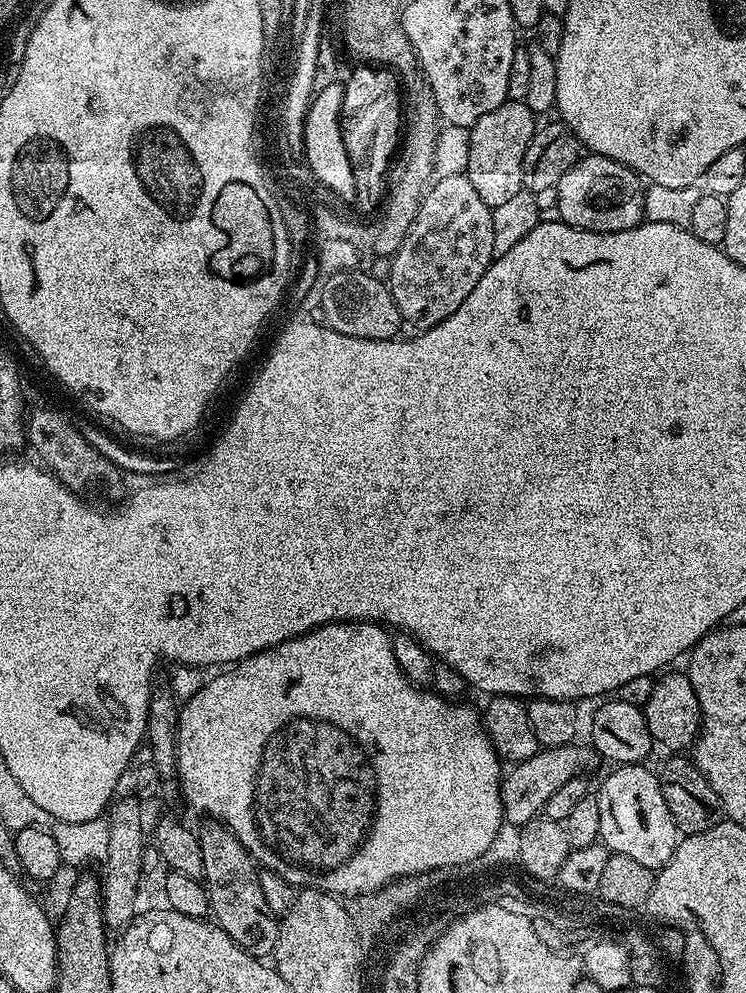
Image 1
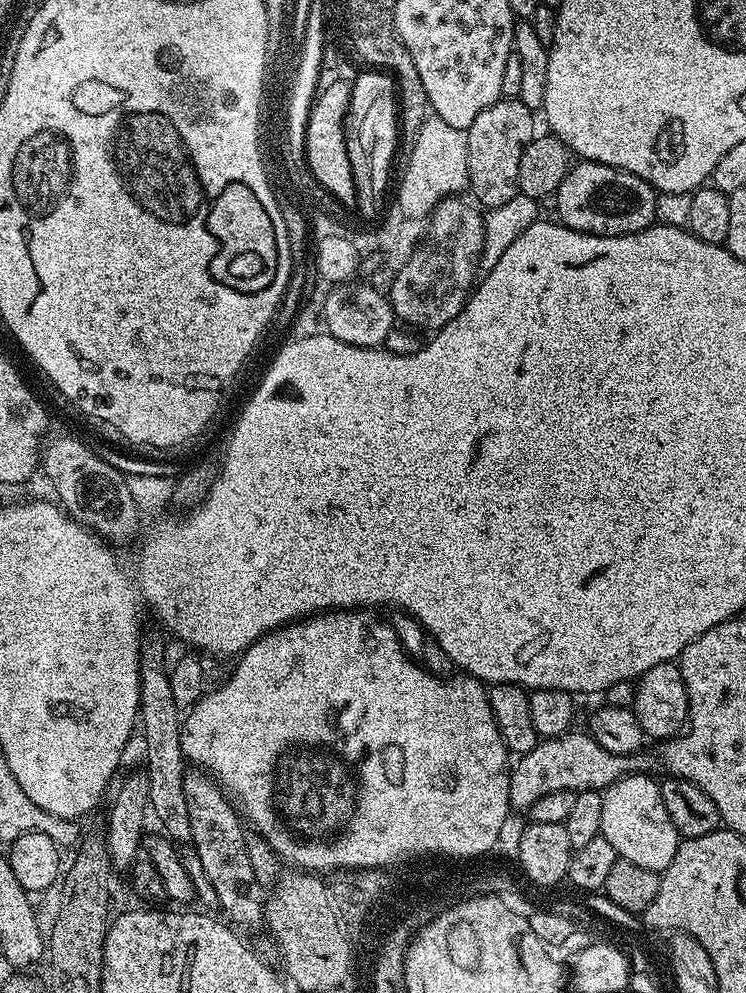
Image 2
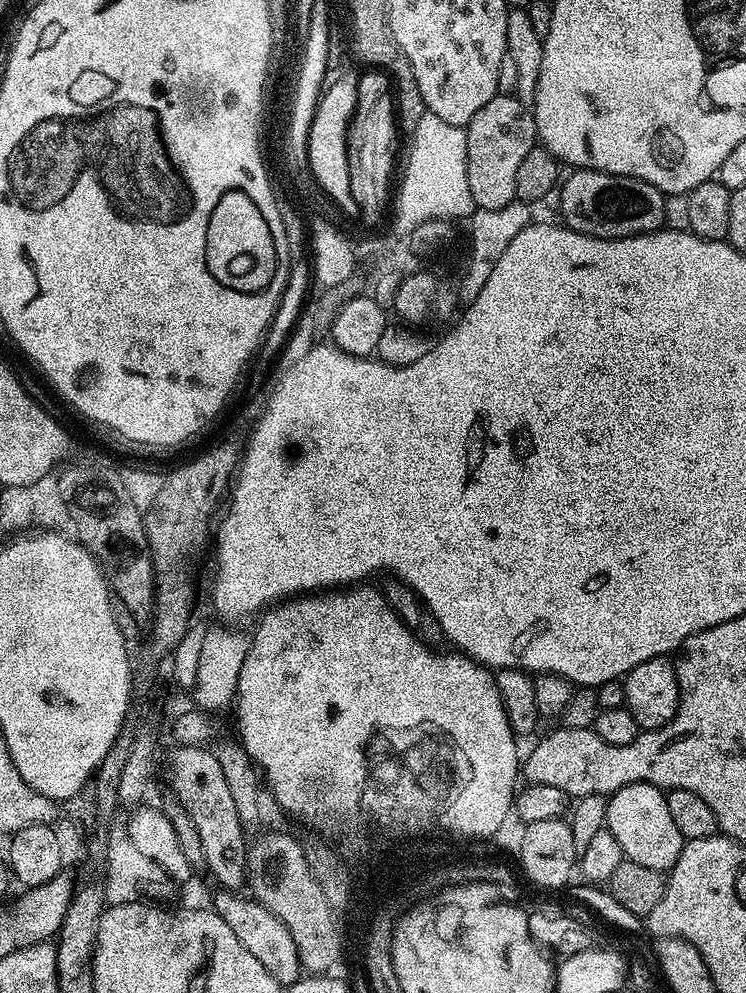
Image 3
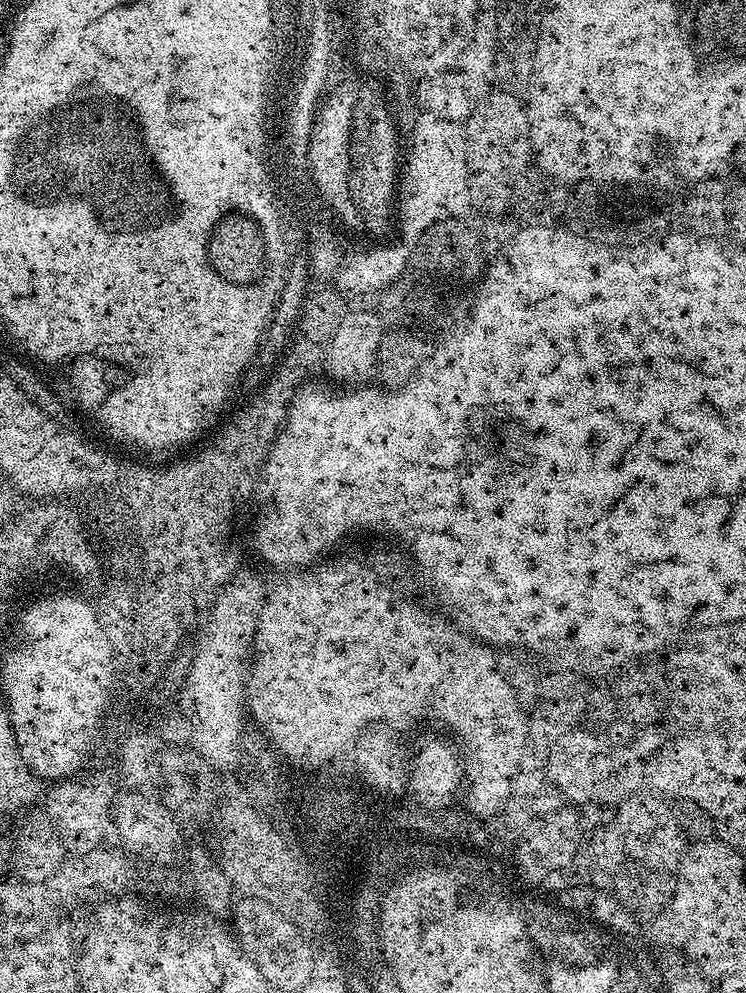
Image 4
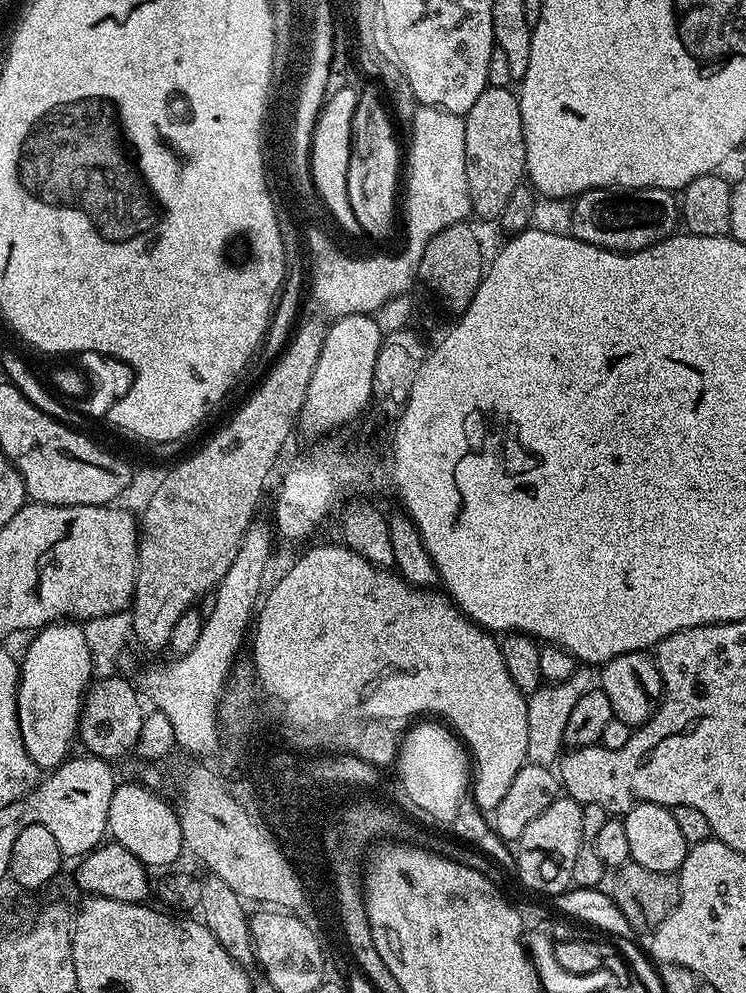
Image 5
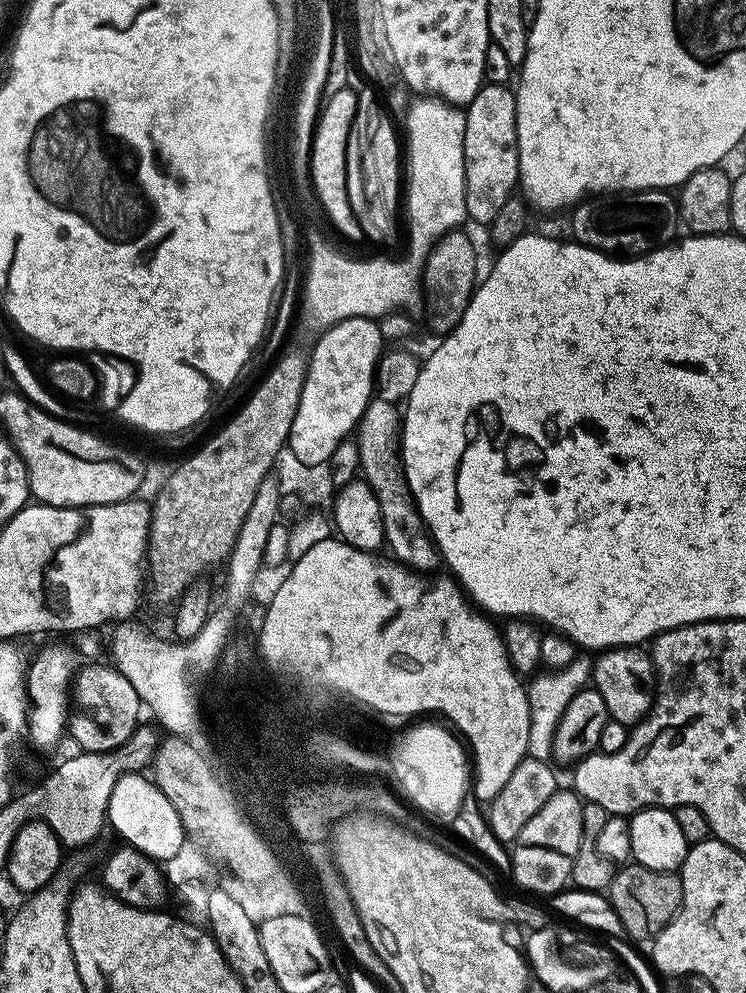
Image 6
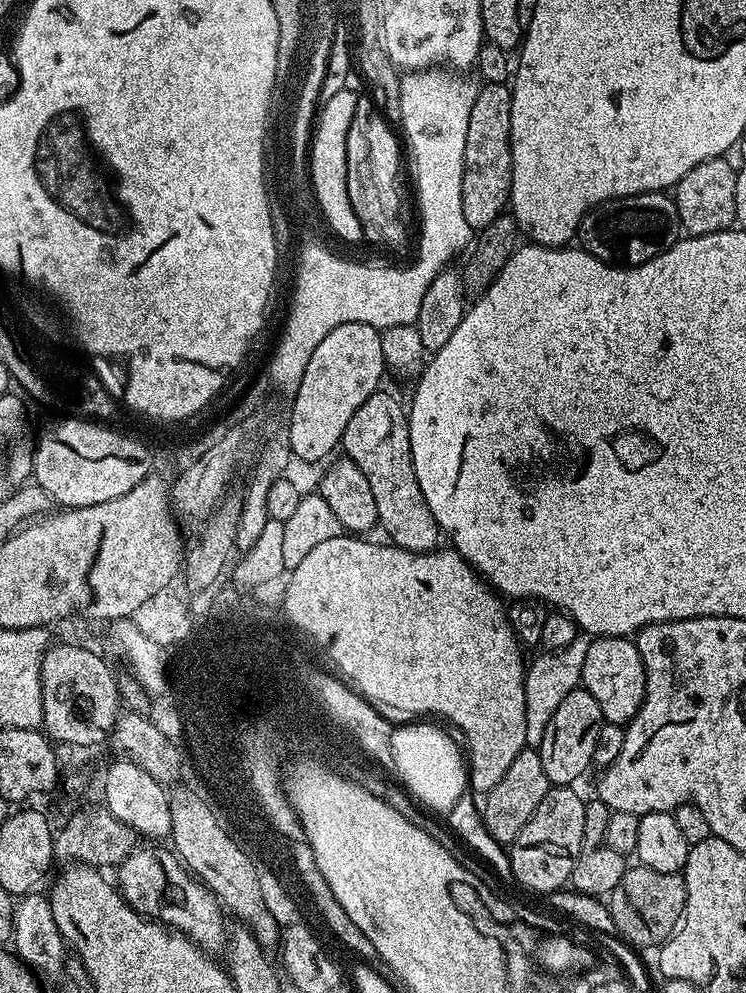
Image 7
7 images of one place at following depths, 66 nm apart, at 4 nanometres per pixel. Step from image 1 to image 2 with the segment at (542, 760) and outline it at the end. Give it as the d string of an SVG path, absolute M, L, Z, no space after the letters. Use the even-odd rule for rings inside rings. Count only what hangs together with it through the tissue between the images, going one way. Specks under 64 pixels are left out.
M569 730L560 736L541 739L534 750L523 753L520 760L510 768L510 798L509 805L513 809L531 809L540 796L554 794L558 790L567 792L587 792L609 788L615 780L625 774L636 774L641 771L640 756L615 756L610 750L602 750L598 742L584 730Z

